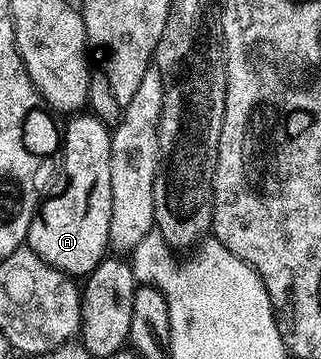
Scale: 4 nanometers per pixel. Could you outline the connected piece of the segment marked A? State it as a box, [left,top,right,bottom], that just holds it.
[26,112,112,276]

